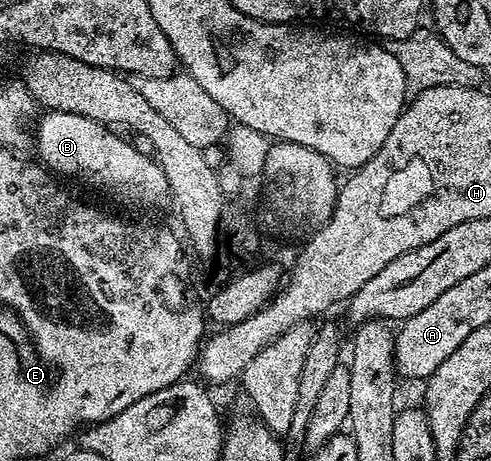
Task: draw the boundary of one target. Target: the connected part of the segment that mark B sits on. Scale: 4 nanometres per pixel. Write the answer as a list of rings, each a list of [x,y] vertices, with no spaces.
[[[46,110],[41,114],[36,156],[51,172],[63,177],[79,176],[92,187],[107,192],[112,199],[131,204],[134,208],[150,208],[153,204],[167,203],[170,196],[168,178],[158,161],[138,150],[130,140],[117,136],[118,132],[113,127],[78,113]]]

